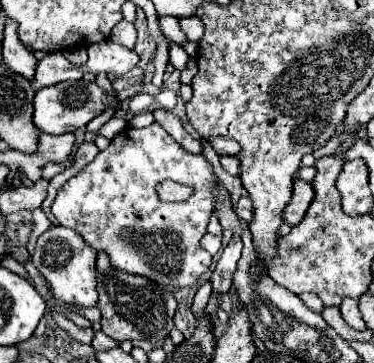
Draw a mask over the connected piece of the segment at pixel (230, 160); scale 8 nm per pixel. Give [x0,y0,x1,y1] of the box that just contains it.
[220,156,240,176]

